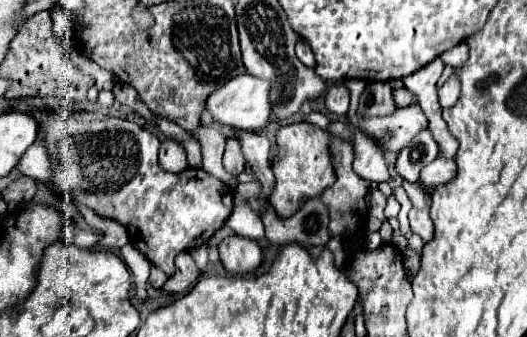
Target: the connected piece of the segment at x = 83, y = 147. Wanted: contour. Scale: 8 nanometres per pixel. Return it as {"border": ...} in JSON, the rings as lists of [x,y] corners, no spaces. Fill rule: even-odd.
{"border":[[[59,107],[57,111],[45,111],[45,149],[51,157],[51,169],[53,173],[63,173],[63,163],[61,163],[61,145],[69,143],[71,145],[71,157],[73,161],[77,159],[77,169],[79,169],[79,179],[75,185],[63,189],[57,185],[57,181],[51,181],[51,189],[57,195],[73,195],[73,199],[91,211],[95,211],[101,217],[115,219],[123,223],[129,229],[131,243],[143,253],[155,267],[163,269],[167,275],[175,273],[175,257],[181,251],[191,251],[201,243],[207,243],[209,237],[223,227],[227,217],[233,211],[233,191],[229,185],[223,181],[215,179],[203,169],[185,169],[181,173],[169,173],[159,165],[159,139],[151,135],[147,129],[141,129],[139,125],[111,117],[111,115],[97,115],[91,111],[73,111],[67,107]]]}

